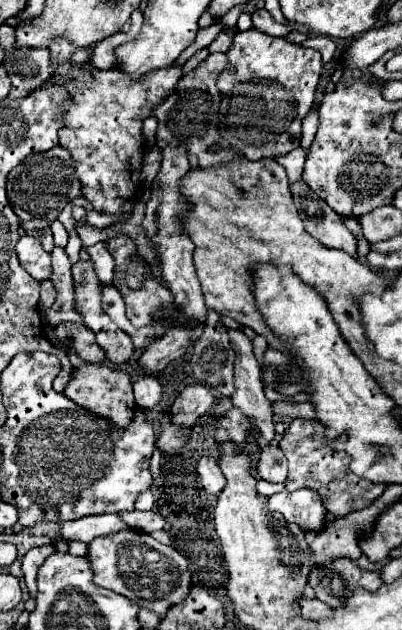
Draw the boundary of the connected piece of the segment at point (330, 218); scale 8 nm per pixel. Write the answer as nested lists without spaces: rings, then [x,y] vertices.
[[[303,181],[291,185],[291,193],[299,217],[303,217],[305,229],[311,237],[329,249],[343,249],[349,255],[357,253],[355,235],[343,225],[341,217],[323,199],[315,197],[315,193],[311,193]]]

